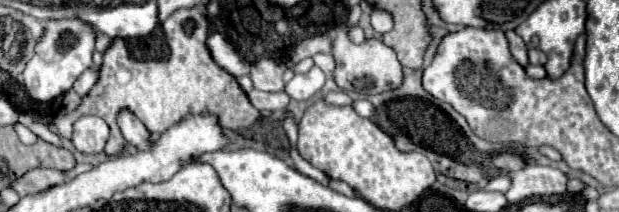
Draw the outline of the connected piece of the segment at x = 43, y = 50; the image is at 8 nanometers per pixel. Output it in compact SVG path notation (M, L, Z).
M74 17L74 19L52 19L44 23L44 33L40 35L36 49L34 49L34 57L26 63L26 69L22 71L24 77L24 87L30 93L32 99L36 101L52 101L58 95L66 93L72 83L88 69L92 67L92 55L96 51L94 43L96 43L98 33L84 23L82 19Z

